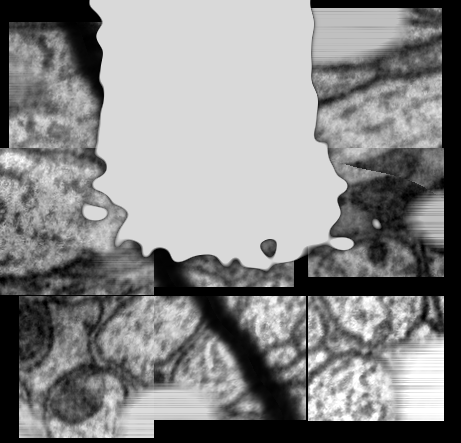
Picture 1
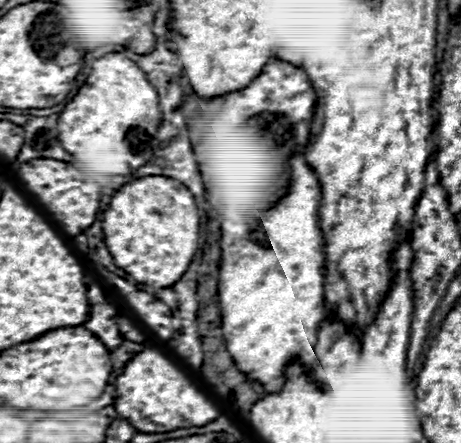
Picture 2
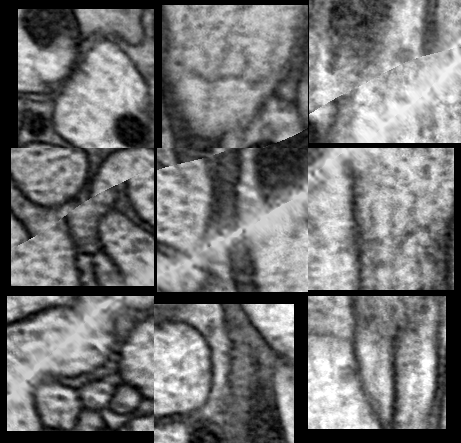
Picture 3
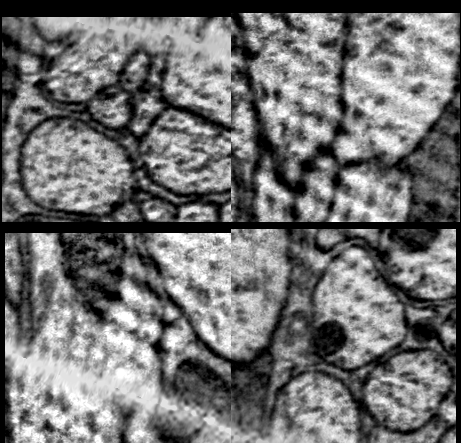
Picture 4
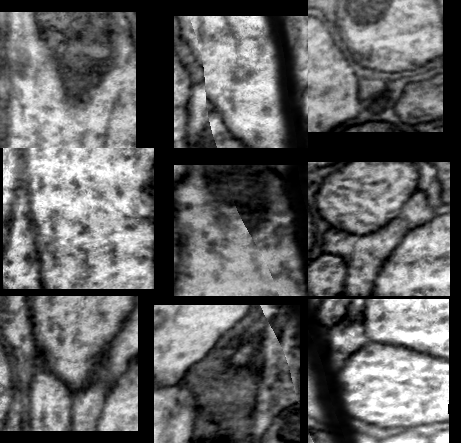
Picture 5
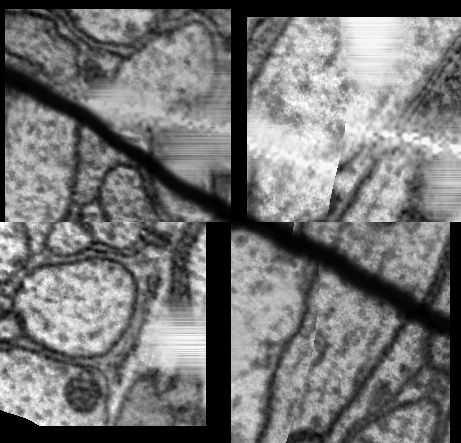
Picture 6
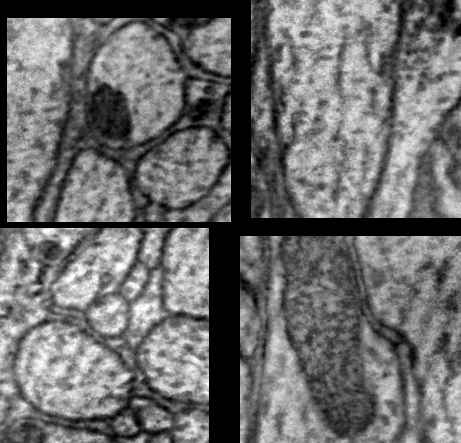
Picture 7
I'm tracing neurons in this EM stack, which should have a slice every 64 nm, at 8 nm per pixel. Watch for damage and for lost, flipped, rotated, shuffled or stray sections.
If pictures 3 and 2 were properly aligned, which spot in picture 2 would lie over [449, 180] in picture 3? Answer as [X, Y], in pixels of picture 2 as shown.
[413, 188]

